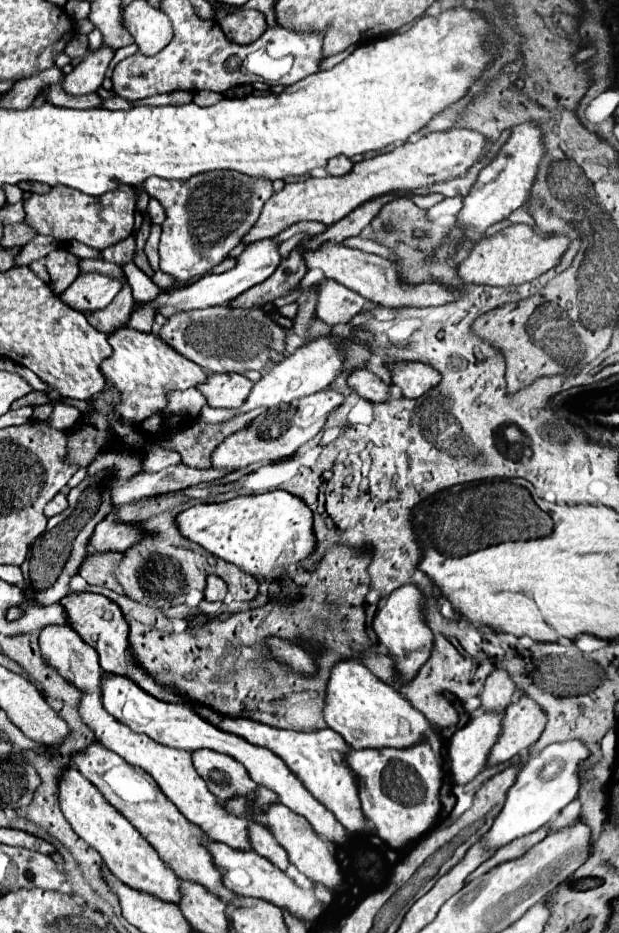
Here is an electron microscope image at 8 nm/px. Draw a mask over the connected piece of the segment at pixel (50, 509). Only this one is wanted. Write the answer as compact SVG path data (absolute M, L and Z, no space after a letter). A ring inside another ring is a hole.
M58 493L48 505L46 505L46 509L44 509L44 515L46 517L52 517L52 515L58 515L58 513L62 513L64 509L68 507L68 499L66 499L66 493Z

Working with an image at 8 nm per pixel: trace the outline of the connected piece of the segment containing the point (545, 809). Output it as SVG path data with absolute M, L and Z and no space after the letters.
M570 739L564 743L552 743L544 747L542 751L536 751L534 755L530 755L516 783L508 791L504 809L496 817L490 831L482 835L484 849L502 847L518 837L524 837L540 829L550 819L554 819L570 801L578 797L578 791L582 785L582 765L588 757L590 757L590 749L578 739Z

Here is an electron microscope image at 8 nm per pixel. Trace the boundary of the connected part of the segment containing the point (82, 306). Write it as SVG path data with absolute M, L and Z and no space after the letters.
M82 273L62 295L60 299L78 309L78 311L94 311L106 307L114 295L122 289L124 279L108 277L102 273Z

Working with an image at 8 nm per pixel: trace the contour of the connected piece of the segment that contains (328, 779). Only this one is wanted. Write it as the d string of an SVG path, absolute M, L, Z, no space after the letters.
M194 705L192 709L198 711L210 723L214 723L216 727L222 727L224 731L242 735L242 737L250 739L250 743L260 745L260 747L268 747L270 751L274 751L302 779L306 789L324 807L328 807L336 815L336 819L348 829L348 833L364 833L366 831L368 823L366 823L366 817L364 817L364 813L360 809L356 777L348 767L336 765L334 759L332 759L334 751L346 751L346 743L336 731L332 731L332 729L320 729L320 731L312 731L312 733L288 731L288 729L276 729L276 727L262 725L262 723L250 721L250 719L240 719L240 717L238 719L226 719L226 717L218 715L216 711L210 711L210 707L196 707Z

